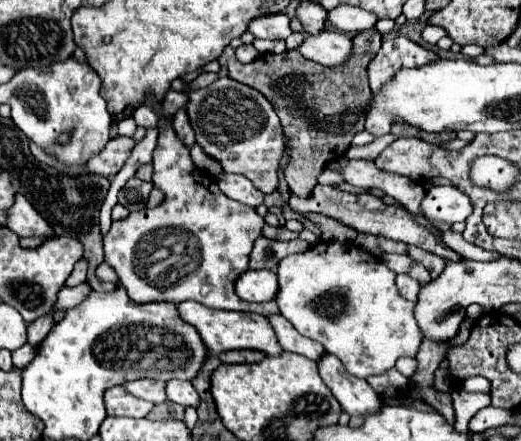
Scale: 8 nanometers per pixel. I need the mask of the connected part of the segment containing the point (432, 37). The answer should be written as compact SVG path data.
M427 24L425 30L423 30L423 38L429 42L429 44L437 44L437 40L441 40L447 32L443 32L443 28L437 28L433 24Z

